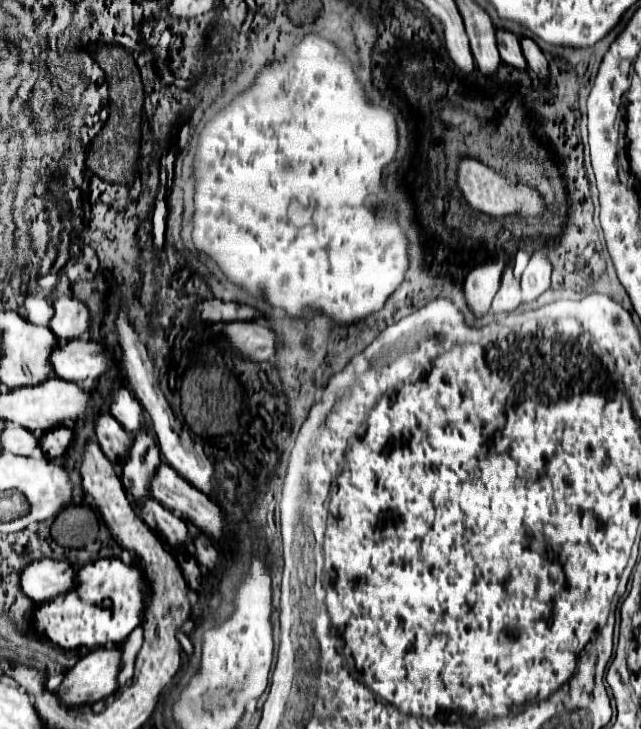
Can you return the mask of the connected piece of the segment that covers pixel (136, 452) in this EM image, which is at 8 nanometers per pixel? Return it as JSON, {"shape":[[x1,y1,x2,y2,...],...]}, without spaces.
{"shape":[[148,430,134,436,134,444,126,466,122,468,122,482,126,484,126,492,130,498,146,498,150,488,150,478,160,466,160,450,154,434]]}

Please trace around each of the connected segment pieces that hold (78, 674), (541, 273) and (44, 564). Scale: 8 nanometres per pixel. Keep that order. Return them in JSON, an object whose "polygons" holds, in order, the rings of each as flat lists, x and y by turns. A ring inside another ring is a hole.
{"polygons":[[[120,646,94,648,72,670,66,672,66,678,58,686,56,694,66,706,82,706,82,704,98,702,98,700,102,700,102,698,106,698,118,690,120,670,122,670,122,648]],[[536,250,522,274,522,304,538,300,538,296,550,288,550,272,552,264,546,250]],[[42,558,24,568,20,584,24,594,34,602,48,602,74,588,76,572,78,570,66,560]]]}

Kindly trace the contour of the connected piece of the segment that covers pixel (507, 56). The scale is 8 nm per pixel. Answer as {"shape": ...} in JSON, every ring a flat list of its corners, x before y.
{"shape":[[496,28,496,40,498,40,498,52,500,52,500,58,510,64,510,66,516,66,520,70,526,70,526,60,522,56,522,50,520,50,520,40,518,36,514,36,512,32,504,30,504,28]]}

